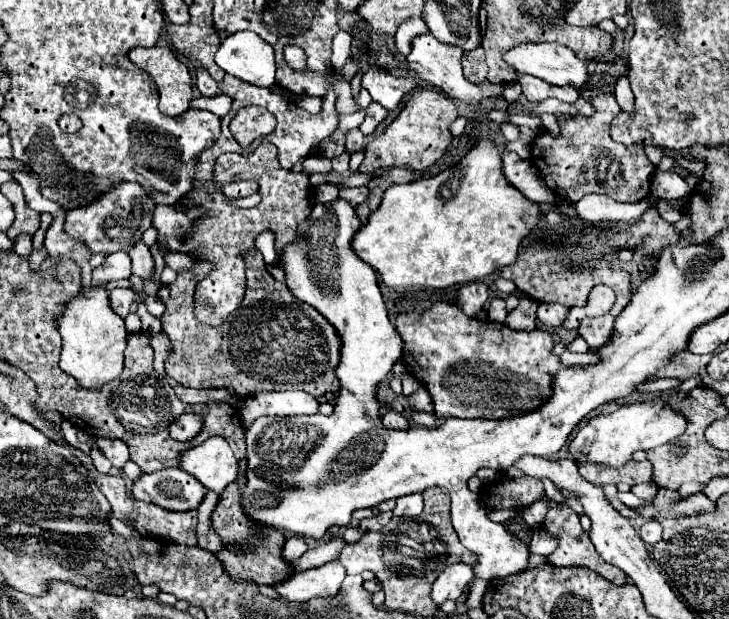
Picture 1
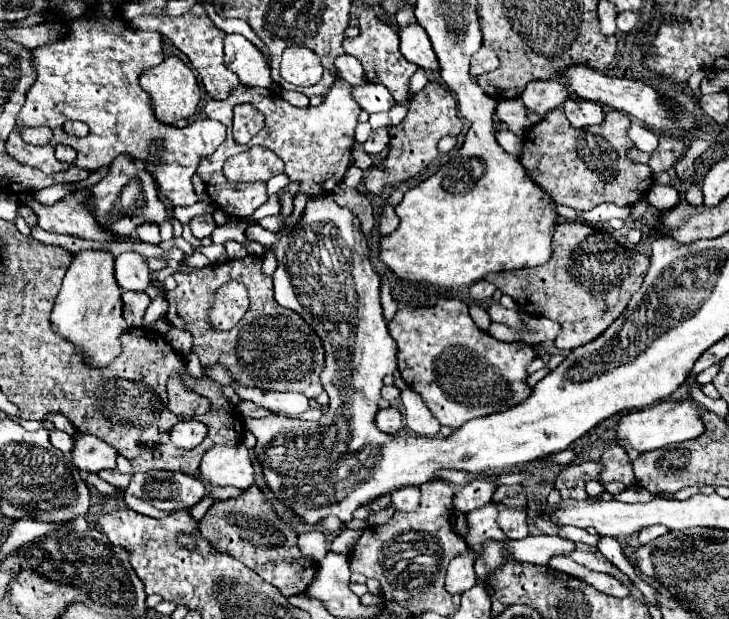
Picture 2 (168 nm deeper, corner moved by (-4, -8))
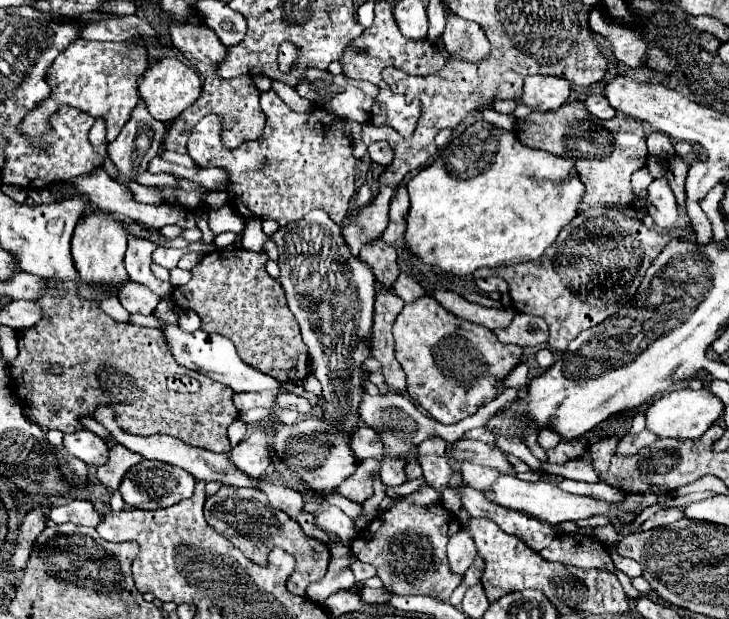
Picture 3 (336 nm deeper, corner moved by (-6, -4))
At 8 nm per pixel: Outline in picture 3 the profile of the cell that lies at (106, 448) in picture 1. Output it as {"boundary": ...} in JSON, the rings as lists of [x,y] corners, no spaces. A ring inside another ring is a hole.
{"boundary":[[[78,430],[74,434],[66,434],[64,444],[70,454],[80,458],[88,466],[96,468],[96,466],[106,464],[108,460],[108,446],[104,444],[104,440],[98,434],[90,430]]]}

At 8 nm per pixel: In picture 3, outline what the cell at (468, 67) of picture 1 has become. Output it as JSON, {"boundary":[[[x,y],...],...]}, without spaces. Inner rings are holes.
{"boundary":[[[456,14],[446,16],[446,30],[442,34],[444,46],[450,54],[464,56],[468,60],[484,60],[488,56],[490,44],[486,34],[476,22],[464,20]]]}

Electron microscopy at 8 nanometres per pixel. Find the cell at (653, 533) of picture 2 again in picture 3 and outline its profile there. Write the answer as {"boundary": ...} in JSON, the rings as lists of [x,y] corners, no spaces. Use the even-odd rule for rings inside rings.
{"boundary":[[[668,506],[668,508],[662,508],[658,510],[656,514],[652,514],[644,524],[642,524],[642,530],[650,530],[650,528],[656,528],[656,526],[664,526],[664,524],[672,524],[676,520],[680,520],[684,516],[684,508],[686,506]]]}

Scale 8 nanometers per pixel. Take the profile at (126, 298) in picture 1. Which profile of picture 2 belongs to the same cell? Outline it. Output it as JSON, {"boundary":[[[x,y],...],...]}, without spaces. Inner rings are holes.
{"boundary":[[[124,292],[122,294],[124,300],[124,320],[128,322],[130,328],[140,326],[140,320],[150,304],[150,298],[146,292]]]}

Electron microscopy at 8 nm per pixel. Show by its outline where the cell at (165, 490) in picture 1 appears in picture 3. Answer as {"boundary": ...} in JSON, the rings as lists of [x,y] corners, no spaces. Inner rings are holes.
{"boundary":[[[142,460],[124,474],[118,492],[122,494],[124,502],[132,508],[156,510],[156,508],[174,506],[176,502],[190,498],[194,492],[194,484],[196,484],[194,476],[188,474],[186,470],[180,470],[178,466],[170,466],[170,464],[158,462],[158,460]]]}

